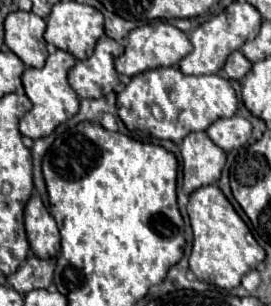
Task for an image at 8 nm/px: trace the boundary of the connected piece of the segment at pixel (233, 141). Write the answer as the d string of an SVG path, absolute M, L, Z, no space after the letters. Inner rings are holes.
M240 115L228 117L228 119L218 119L206 129L208 137L226 153L232 149L242 147L250 135L252 135L252 123Z

